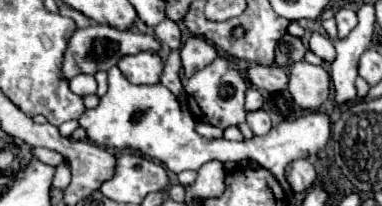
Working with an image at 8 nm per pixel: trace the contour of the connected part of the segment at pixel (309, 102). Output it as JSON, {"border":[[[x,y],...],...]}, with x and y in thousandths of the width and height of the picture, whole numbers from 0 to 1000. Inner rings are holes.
{"border":[[[770,301],[759,320],[754,447],[796,534],[832,534],[864,466],[864,369],[848,320]]]}

